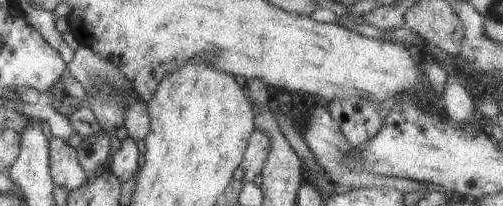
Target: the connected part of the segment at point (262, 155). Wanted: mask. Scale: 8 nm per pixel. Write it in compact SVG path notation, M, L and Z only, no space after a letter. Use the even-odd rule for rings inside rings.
M255 129L249 137L249 144L240 164L245 170L243 184L259 182L257 174L262 174L264 162L271 150L270 136L262 130Z

